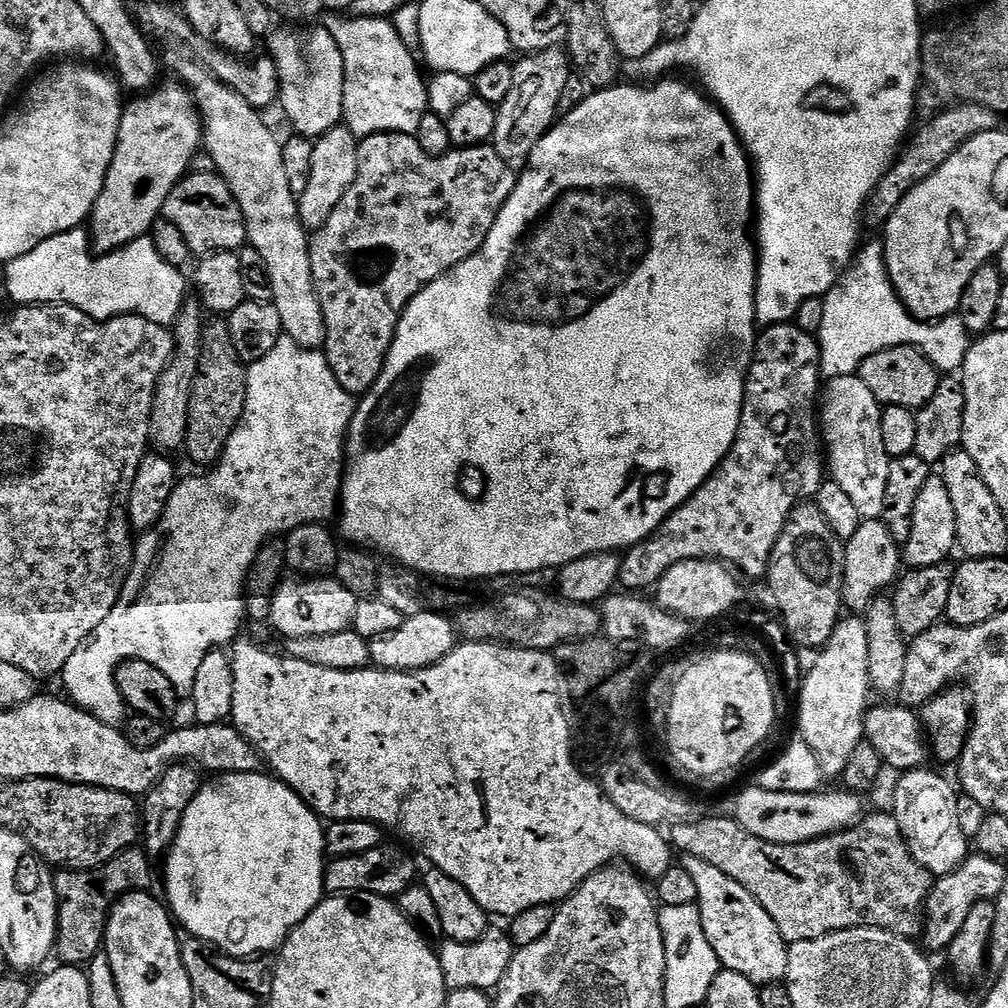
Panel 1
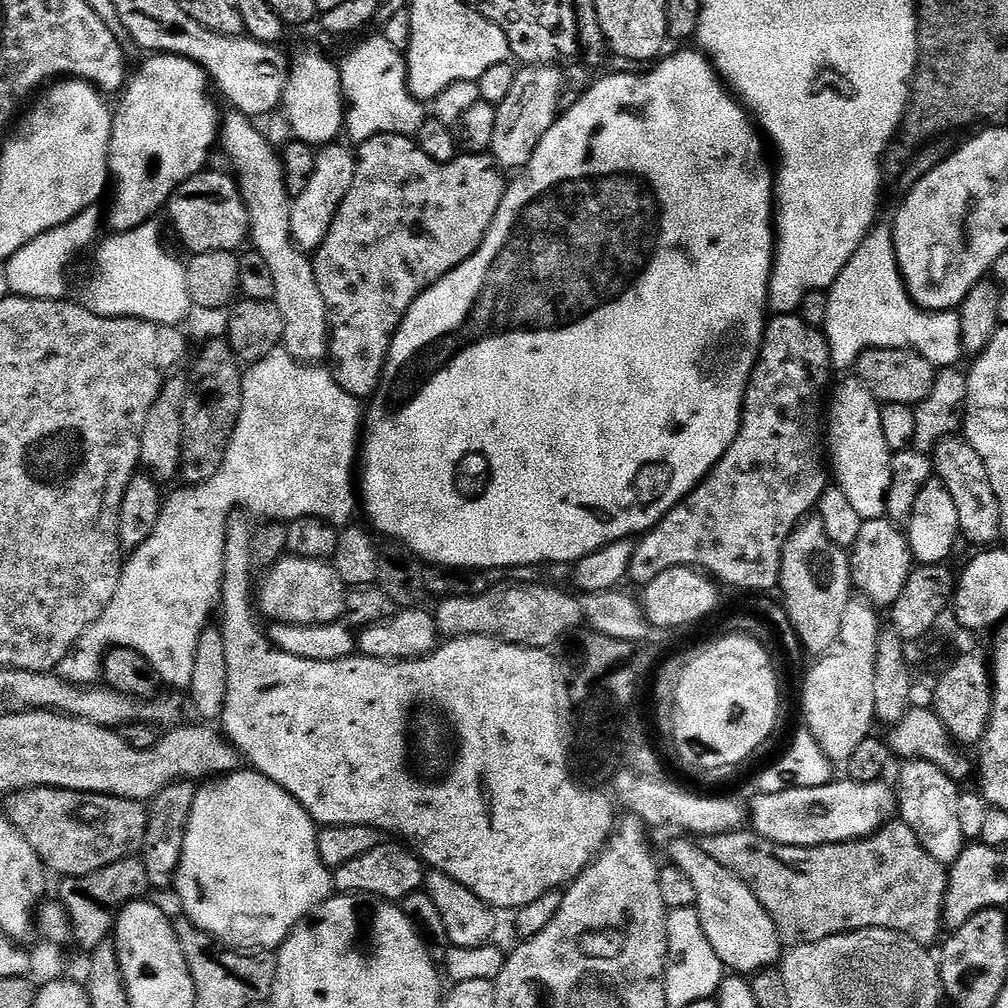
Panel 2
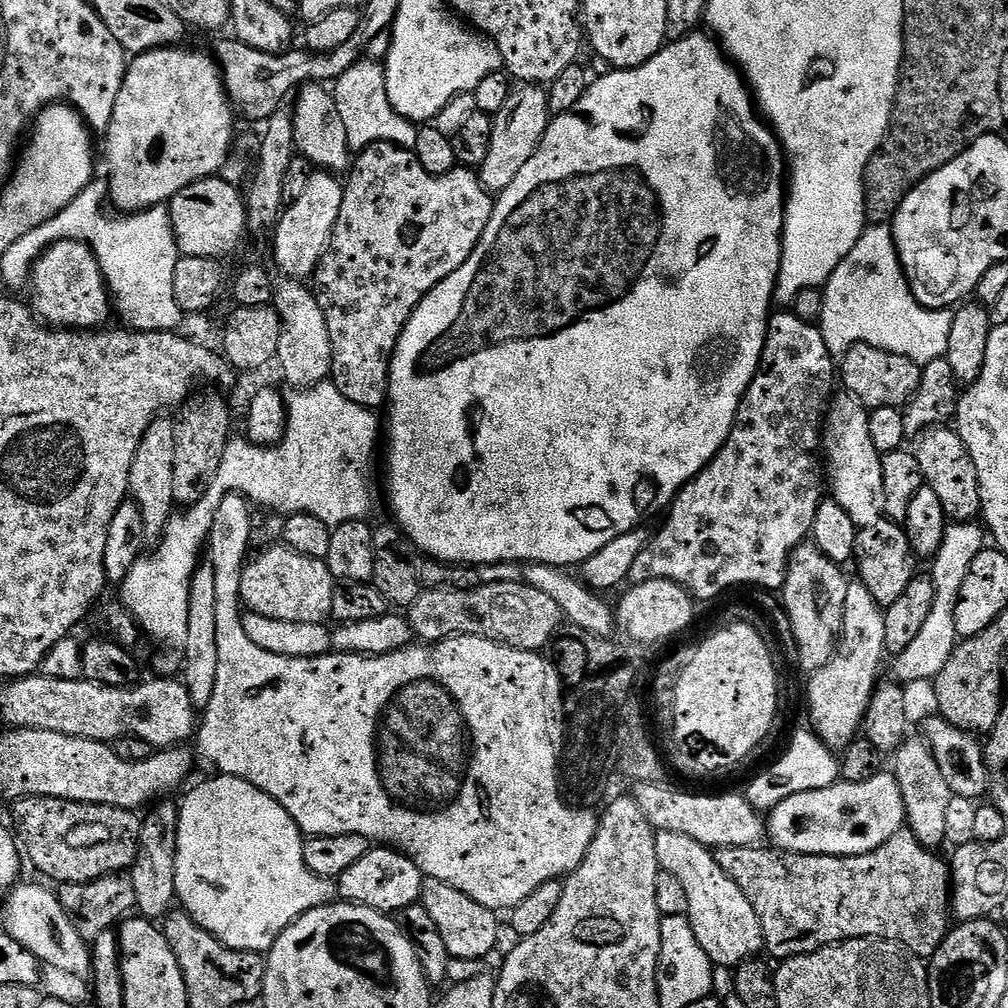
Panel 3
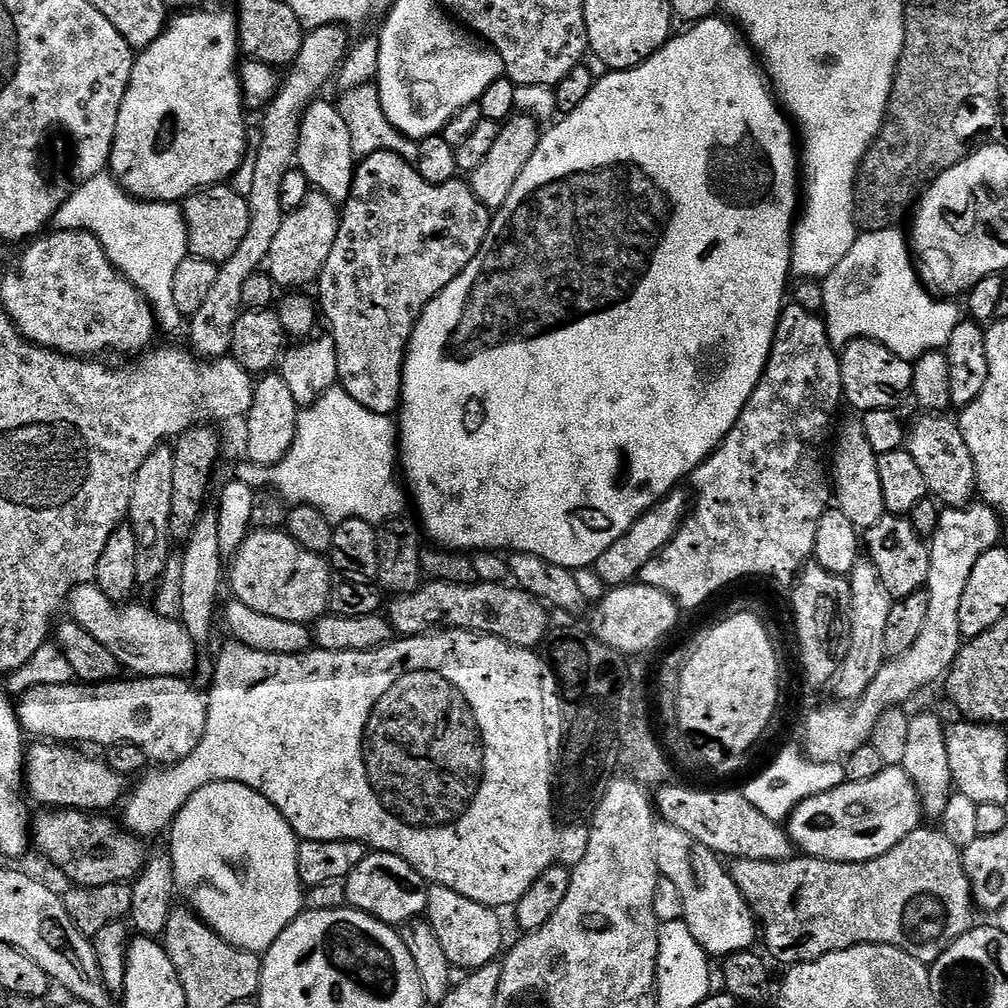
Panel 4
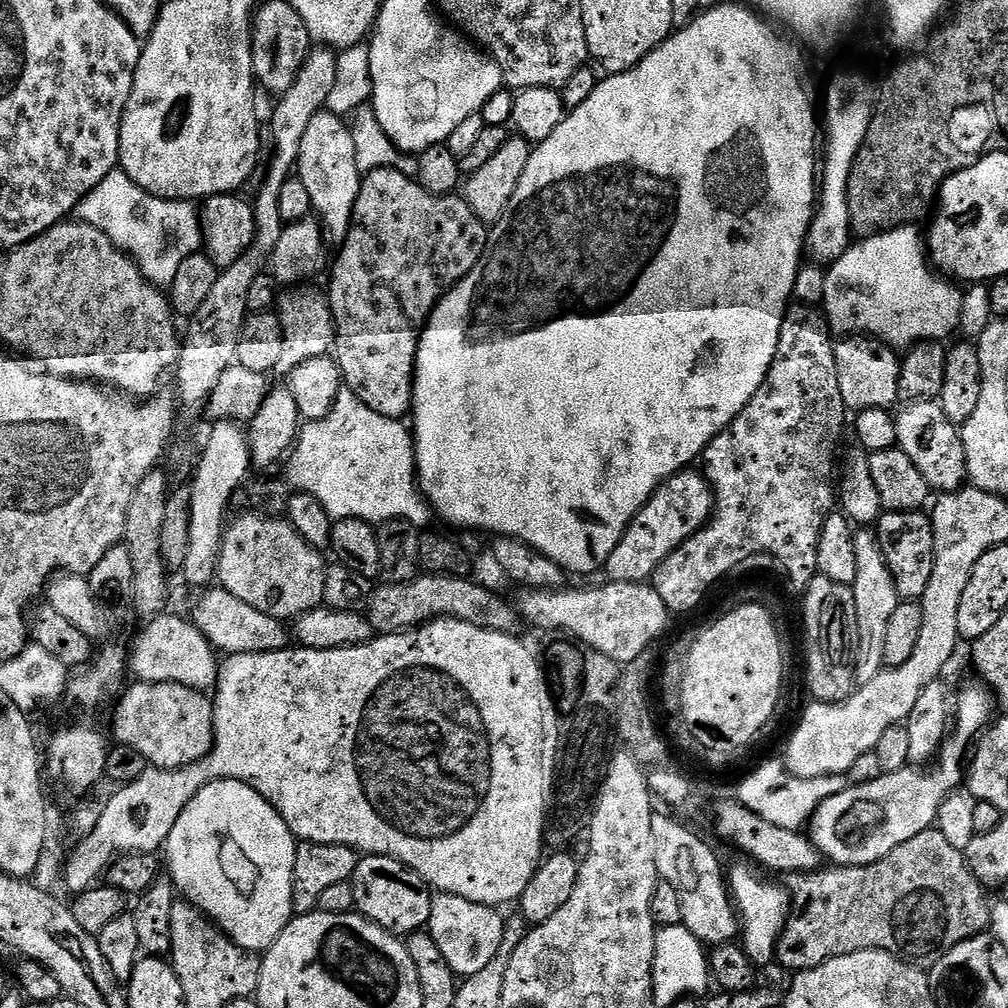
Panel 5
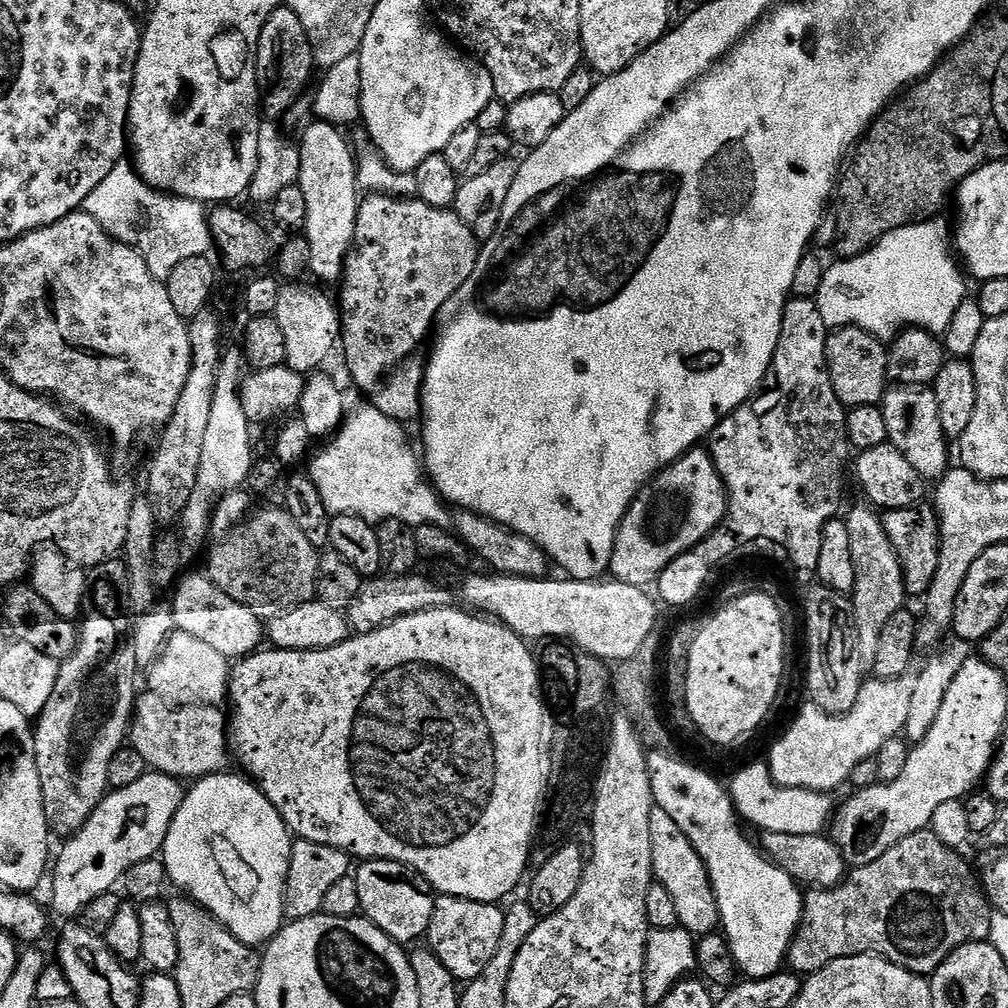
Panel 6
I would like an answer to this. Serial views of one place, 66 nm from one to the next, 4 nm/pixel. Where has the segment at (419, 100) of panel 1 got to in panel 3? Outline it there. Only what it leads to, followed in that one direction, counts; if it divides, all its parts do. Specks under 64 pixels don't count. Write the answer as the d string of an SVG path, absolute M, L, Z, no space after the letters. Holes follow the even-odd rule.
M363 60L351 67L332 88L339 118L346 127L348 147L361 152L372 144L391 143L409 150L417 144L417 125L393 110L388 98L384 67L373 60Z

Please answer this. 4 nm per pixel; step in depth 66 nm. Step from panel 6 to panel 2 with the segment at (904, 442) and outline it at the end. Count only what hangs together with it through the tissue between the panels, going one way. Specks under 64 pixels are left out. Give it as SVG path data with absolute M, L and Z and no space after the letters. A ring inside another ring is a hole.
M949 438L933 449L931 462L937 481L949 494L957 514L959 531L976 546L992 546L1001 539L1000 515L996 510L996 500L988 489L987 476L982 460L976 451L962 438Z

